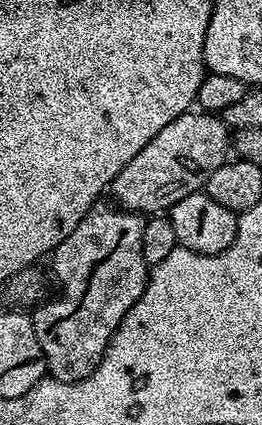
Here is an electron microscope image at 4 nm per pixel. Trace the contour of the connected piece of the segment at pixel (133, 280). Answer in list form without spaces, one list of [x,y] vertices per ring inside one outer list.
[[[123,208],[100,209],[89,210],[78,228],[74,228],[74,232],[70,232],[70,236],[66,236],[66,240],[62,240],[62,244],[58,244],[58,248],[52,251],[50,263],[52,262],[53,276],[60,281],[60,295],[41,301],[31,311],[34,332],[38,336],[38,344],[42,344],[48,374],[63,382],[86,380],[94,368],[98,368],[118,324],[122,324],[126,312],[134,308],[148,283],[150,267],[142,256],[145,215]]]

